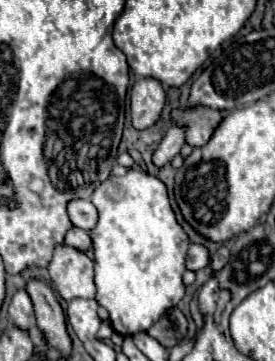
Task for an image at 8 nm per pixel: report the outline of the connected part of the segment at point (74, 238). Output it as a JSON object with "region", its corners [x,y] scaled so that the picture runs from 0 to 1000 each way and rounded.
{"region":[[[262,632],[247,637],[240,648],[240,676],[276,687],[276,693],[298,693],[298,698],[320,698],[335,693],[335,665],[327,665],[327,648],[313,637],[291,637],[291,632]]]}

